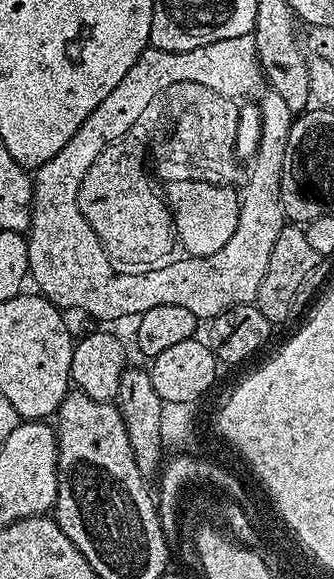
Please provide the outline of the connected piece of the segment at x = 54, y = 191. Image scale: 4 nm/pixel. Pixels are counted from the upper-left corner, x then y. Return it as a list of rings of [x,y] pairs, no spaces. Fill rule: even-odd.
[[[253,35],[224,38],[224,42],[212,42],[187,52],[169,52],[147,46],[132,70],[124,74],[120,86],[116,86],[116,90],[112,90],[112,94],[108,94],[108,98],[104,98],[104,102],[100,102],[100,106],[84,118],[80,130],[68,138],[64,150],[33,173],[34,204],[30,208],[28,229],[30,276],[32,284],[38,287],[35,289],[60,310],[75,308],[98,320],[121,321],[123,318],[137,318],[143,312],[152,310],[152,306],[171,304],[192,310],[195,318],[213,318],[232,306],[252,304],[258,299],[260,281],[264,278],[264,270],[268,270],[272,246],[276,246],[276,238],[280,238],[280,230],[284,226],[280,178],[284,170],[284,146],[288,146],[292,123],[292,113],[284,98],[269,90],[263,91],[263,96],[256,100],[262,115],[262,133],[258,152],[248,164],[246,189],[240,192],[242,223],[238,227],[238,236],[230,240],[230,248],[226,248],[226,252],[218,252],[218,256],[210,256],[210,260],[190,260],[190,264],[171,266],[168,280],[164,278],[158,290],[158,298],[154,298],[154,290],[150,290],[152,296],[146,294],[148,290],[142,290],[142,294],[140,290],[126,294],[126,275],[116,274],[112,265],[106,264],[106,257],[97,251],[93,253],[92,260],[78,260],[78,236],[88,236],[87,226],[75,209],[80,177],[91,160],[95,160],[99,149],[115,142],[120,134],[130,129],[131,120],[142,112],[142,108],[163,85],[168,86],[171,82],[196,82],[199,86],[208,86],[208,90],[216,90],[216,94],[254,98],[264,88],[264,77]]]

